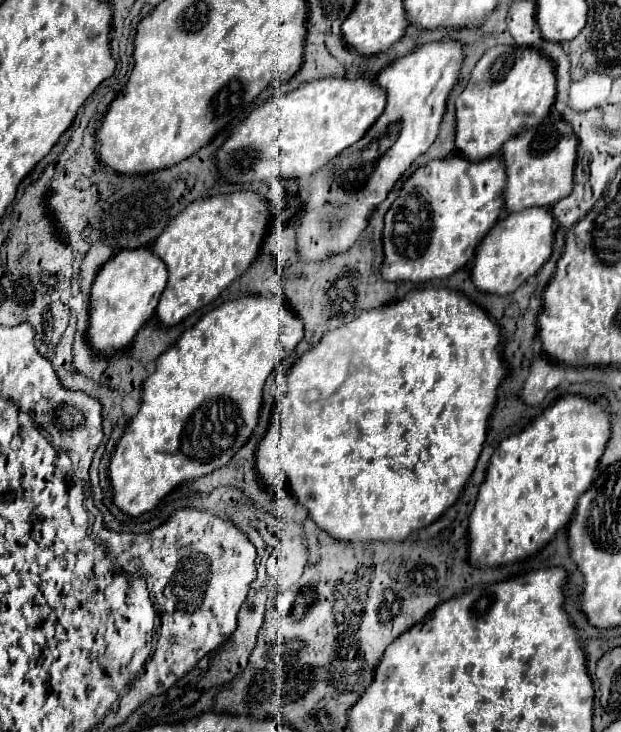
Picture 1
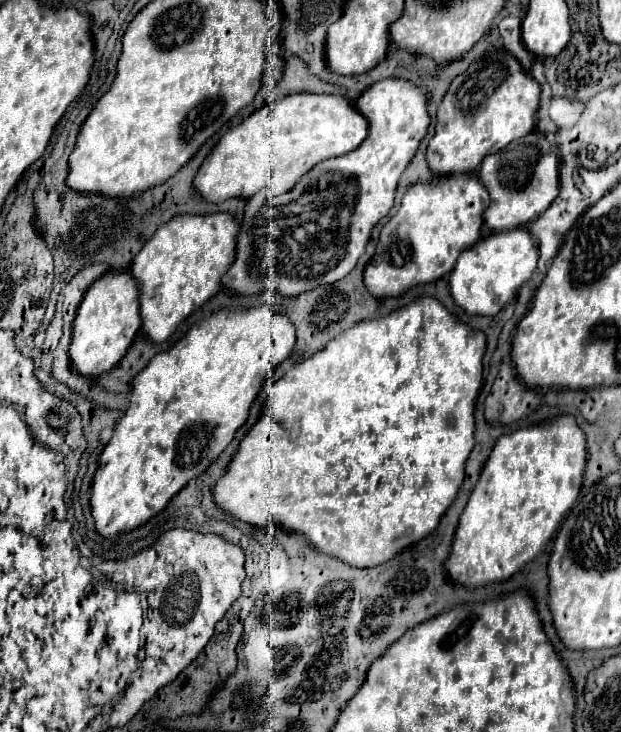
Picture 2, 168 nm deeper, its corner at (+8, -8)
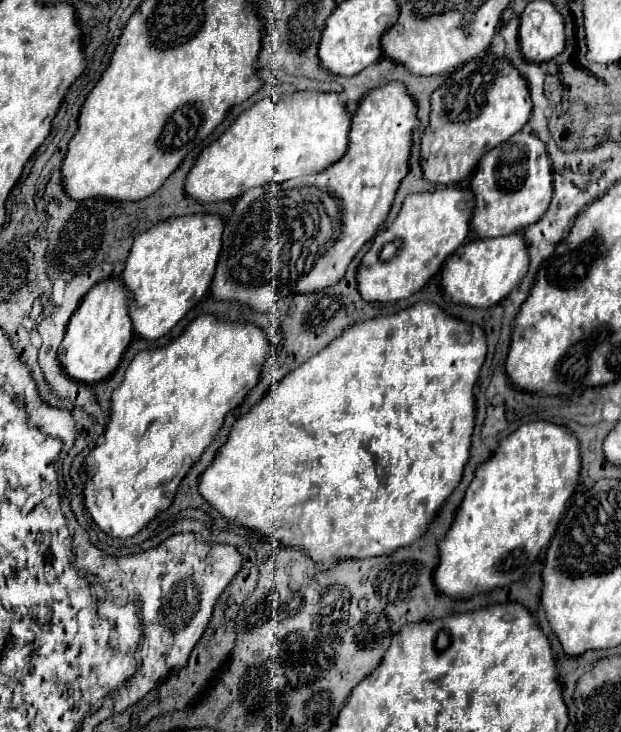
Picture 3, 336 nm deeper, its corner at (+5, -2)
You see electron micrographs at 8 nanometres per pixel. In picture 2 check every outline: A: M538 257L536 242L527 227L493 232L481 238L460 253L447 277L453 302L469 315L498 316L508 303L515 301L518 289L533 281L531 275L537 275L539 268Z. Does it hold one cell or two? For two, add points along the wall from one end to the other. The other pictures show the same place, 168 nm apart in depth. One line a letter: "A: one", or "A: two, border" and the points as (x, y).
A: one

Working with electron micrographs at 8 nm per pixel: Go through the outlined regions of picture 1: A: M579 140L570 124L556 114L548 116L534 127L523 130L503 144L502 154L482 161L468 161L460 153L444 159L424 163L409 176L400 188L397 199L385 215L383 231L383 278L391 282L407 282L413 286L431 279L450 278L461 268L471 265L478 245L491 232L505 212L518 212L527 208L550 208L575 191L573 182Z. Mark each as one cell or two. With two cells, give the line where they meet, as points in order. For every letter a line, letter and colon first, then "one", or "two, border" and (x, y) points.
A: two, border (500, 156), (506, 171), (506, 183), (503, 192), (506, 210)

